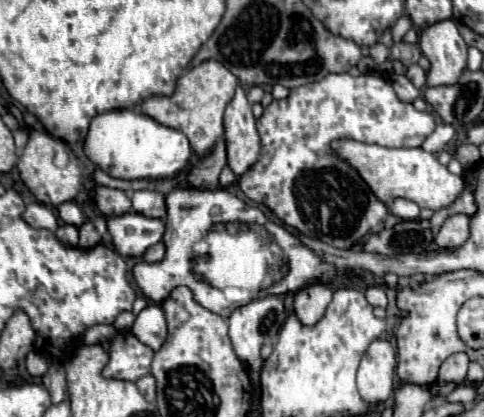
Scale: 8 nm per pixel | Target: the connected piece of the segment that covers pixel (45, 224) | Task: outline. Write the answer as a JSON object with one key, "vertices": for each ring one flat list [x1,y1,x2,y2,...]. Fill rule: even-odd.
{"vertices":[[32,203,26,207,24,211,24,221,32,227,42,227,48,231,56,231,58,229,58,219,54,215,54,211,50,211,46,205,42,203]]}

